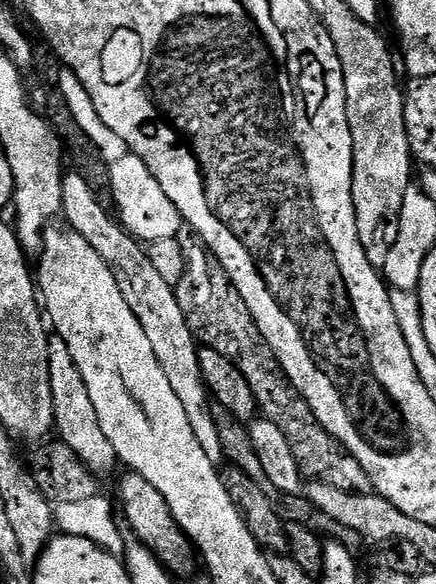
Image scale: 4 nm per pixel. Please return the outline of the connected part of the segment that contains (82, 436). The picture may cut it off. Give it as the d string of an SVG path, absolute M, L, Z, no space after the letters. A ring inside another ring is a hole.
M56 335L49 337L49 385L53 385L53 413L55 414L55 431L58 438L96 476L103 477L106 471L117 467L115 450L109 445L109 437L101 433L101 421L97 421L97 409L93 409L93 400L89 398L89 389L85 389L85 377L81 377L78 367L65 345L65 341Z

